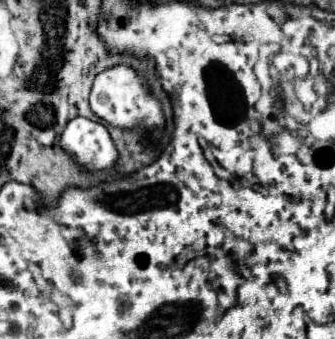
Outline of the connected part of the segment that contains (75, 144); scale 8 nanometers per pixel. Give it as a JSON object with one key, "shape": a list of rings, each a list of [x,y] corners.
{"shape":[[[74,117],[68,121],[60,137],[60,147],[84,171],[114,169],[118,161],[118,151],[108,129],[86,117]]]}

